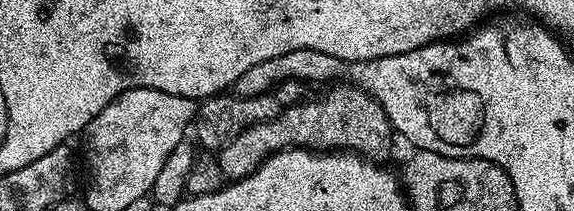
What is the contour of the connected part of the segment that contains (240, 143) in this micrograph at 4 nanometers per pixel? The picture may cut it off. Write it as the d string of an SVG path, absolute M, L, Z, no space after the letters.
M335 82L320 92L323 93L316 100L304 98L298 104L284 107L277 118L254 124L218 149L217 157L224 177L231 182L243 180L261 167L271 153L281 152L284 148L342 150L355 152L364 160L387 162L391 156L393 129L374 96L350 82Z

